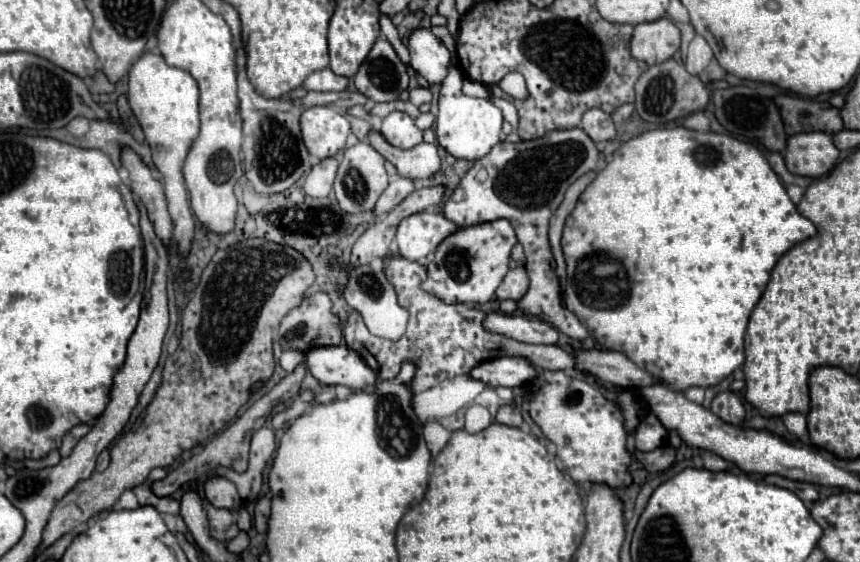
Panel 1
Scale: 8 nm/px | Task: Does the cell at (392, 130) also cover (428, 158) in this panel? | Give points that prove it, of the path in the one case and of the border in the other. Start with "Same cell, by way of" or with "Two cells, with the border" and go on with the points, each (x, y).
Two cells, with the border (380, 132), (390, 145), (398, 149), (411, 149), (423, 142)

